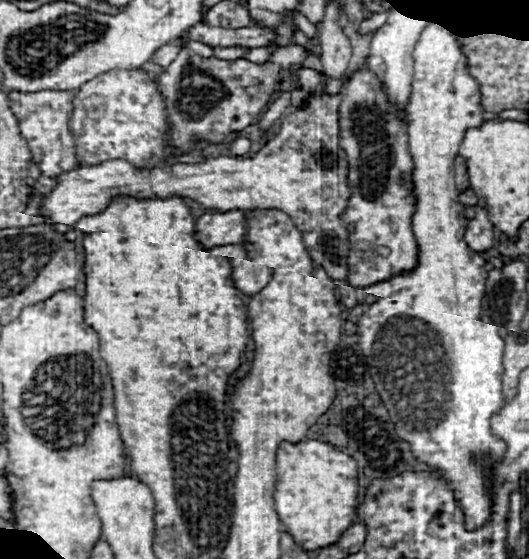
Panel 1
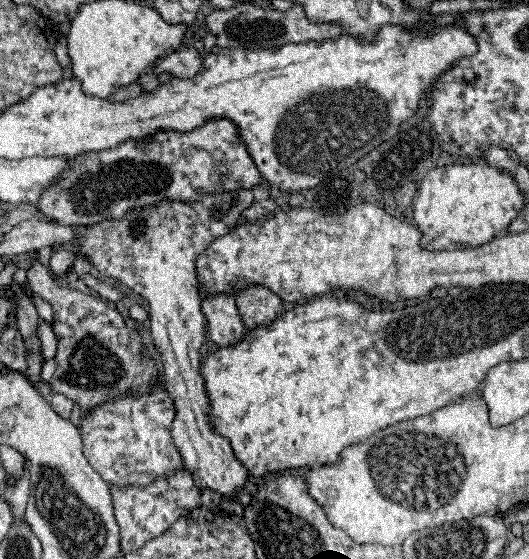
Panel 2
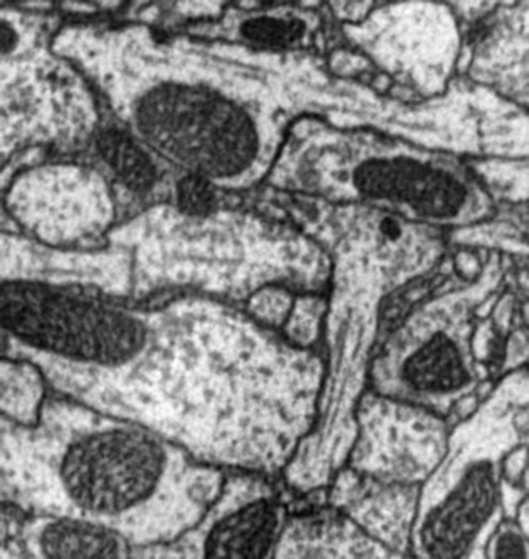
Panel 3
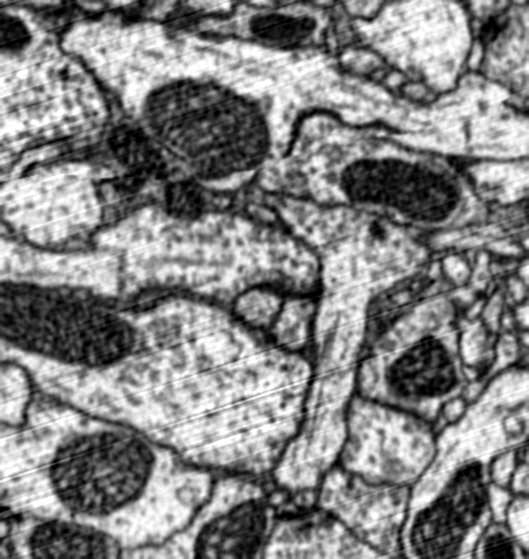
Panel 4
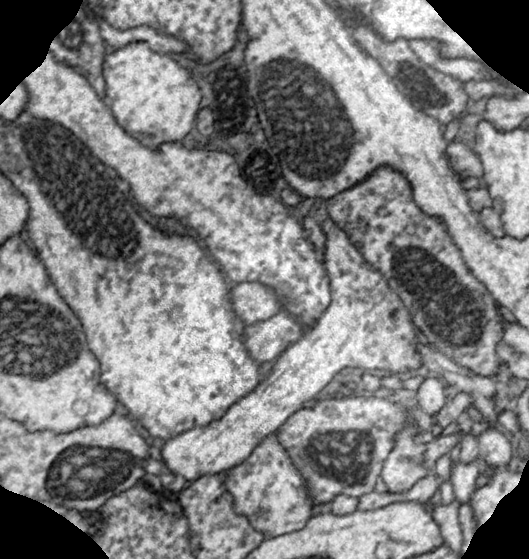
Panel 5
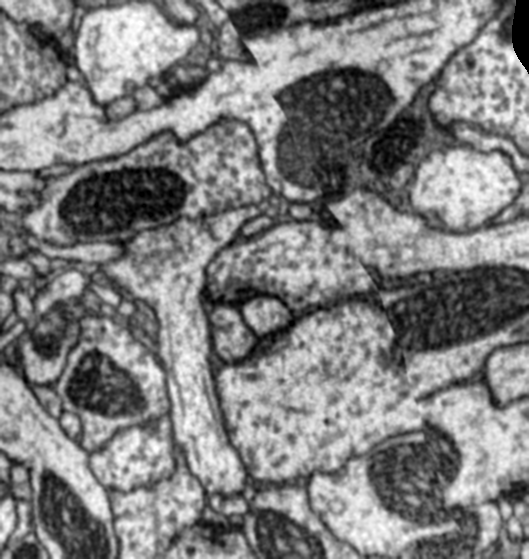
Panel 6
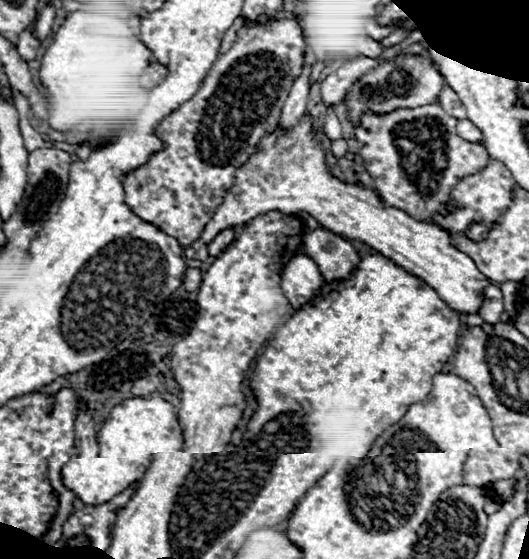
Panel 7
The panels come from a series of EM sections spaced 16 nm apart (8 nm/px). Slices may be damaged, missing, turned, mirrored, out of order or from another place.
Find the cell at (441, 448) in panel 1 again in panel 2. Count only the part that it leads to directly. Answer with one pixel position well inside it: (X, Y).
(310, 111)

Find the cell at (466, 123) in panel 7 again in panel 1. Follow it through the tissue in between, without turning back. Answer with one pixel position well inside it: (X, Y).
(163, 56)

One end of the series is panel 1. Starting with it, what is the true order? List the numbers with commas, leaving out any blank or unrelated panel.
1, 2, 3, 4, 5, 6, 7

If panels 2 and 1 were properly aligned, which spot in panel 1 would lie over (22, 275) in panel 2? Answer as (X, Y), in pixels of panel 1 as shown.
(298, 38)

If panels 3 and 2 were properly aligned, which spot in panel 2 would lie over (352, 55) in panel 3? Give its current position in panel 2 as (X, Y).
(176, 55)

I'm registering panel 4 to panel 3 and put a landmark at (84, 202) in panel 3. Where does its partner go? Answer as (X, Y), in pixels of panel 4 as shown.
(73, 204)

